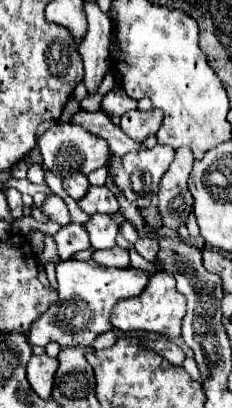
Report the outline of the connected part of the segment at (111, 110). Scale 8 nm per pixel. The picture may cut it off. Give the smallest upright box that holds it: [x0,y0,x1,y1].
[102,86,136,116]

